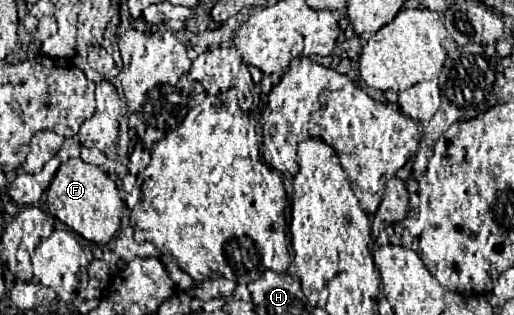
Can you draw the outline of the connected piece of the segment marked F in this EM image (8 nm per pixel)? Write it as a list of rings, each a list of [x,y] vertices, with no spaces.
[[[71,158],[59,166],[53,182],[45,192],[47,210],[67,228],[95,244],[108,244],[120,228],[125,206],[115,182],[101,172],[99,166],[87,164],[81,158]]]

